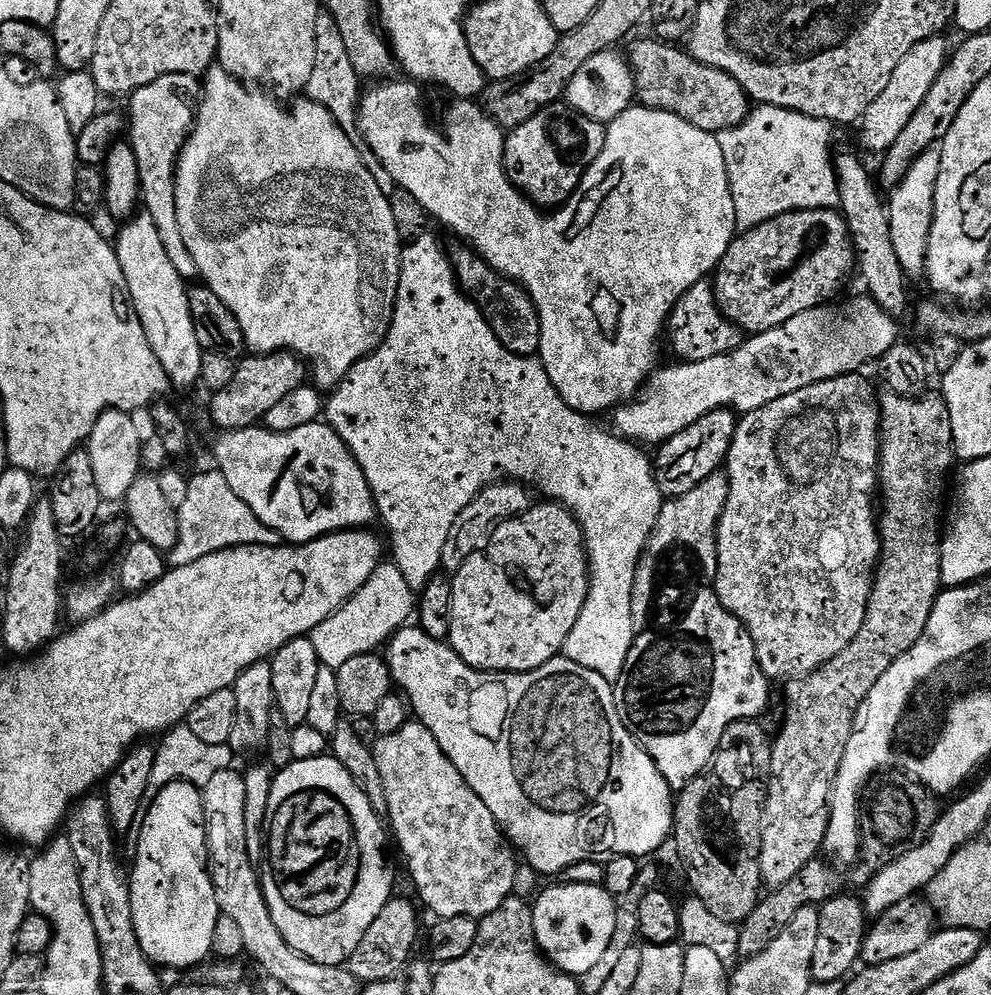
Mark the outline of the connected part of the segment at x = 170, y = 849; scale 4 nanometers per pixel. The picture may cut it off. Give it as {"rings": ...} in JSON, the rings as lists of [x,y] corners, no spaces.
{"rings":[[[184,780],[170,782],[146,810],[138,836],[139,832],[136,865],[130,868],[128,885],[138,942],[157,966],[195,969],[213,955],[214,928],[222,915],[208,871],[201,789]]]}

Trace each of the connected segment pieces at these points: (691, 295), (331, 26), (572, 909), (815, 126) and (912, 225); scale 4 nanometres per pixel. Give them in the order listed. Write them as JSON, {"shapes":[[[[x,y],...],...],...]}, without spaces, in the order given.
{"shapes":[[[[705,278],[698,281],[674,307],[668,316],[666,325],[666,340],[672,343],[672,348],[677,352],[679,359],[684,362],[718,358],[738,350],[745,342],[746,334],[736,324],[732,324],[720,313],[716,304],[716,293],[711,279]]],[[[321,11],[317,19],[315,30],[315,50],[313,73],[307,82],[305,97],[319,105],[326,106],[332,117],[342,126],[344,132],[352,139],[361,137],[359,130],[359,101],[362,95],[362,78],[354,70],[354,64],[347,53],[346,45],[343,43],[342,34],[339,33],[338,24],[334,16]]],[[[557,883],[557,888],[548,888],[535,897],[532,904],[534,934],[540,943],[540,950],[562,972],[582,978],[601,960],[610,938],[614,934],[614,914],[616,902],[612,895],[598,885],[574,885]]],[[[756,106],[738,126],[719,133],[722,158],[726,158],[728,181],[734,198],[737,229],[757,228],[762,222],[778,218],[787,212],[815,208],[839,209],[840,195],[834,158],[832,148],[828,146],[832,140],[831,131],[833,132],[833,129],[827,120],[815,120],[806,114],[798,114],[785,108]]],[[[933,146],[916,158],[910,170],[906,170],[902,182],[891,189],[890,199],[886,204],[890,222],[890,242],[894,242],[898,262],[902,262],[904,275],[909,278],[923,277],[928,266],[928,239],[934,214],[938,170],[942,170],[942,154],[939,147]]]]}

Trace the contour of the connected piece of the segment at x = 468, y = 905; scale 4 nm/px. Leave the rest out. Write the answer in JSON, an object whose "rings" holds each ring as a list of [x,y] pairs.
{"rings":[[[409,722],[402,726],[402,730],[379,737],[374,751],[378,771],[382,774],[382,786],[386,786],[386,820],[394,844],[400,847],[404,855],[404,864],[412,875],[412,884],[420,895],[419,903],[424,903],[433,912],[433,917],[441,920],[469,916],[479,922],[494,914],[494,910],[498,910],[498,906],[502,906],[502,902],[506,902],[506,898],[514,893],[518,856],[498,826],[494,814],[490,814],[486,802],[482,802],[482,798],[470,790],[466,778],[458,774],[458,766],[454,766],[454,762],[442,754],[438,738],[434,738],[424,724]]]}

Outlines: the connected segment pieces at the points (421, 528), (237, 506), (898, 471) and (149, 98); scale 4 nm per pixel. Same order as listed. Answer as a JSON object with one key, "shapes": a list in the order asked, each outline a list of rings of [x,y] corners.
{"shapes":[[[[425,234],[419,236],[416,240],[405,243],[403,245],[402,251],[400,253],[400,281],[398,282],[398,294],[396,295],[396,305],[394,306],[394,314],[392,315],[392,321],[390,322],[390,330],[386,334],[386,338],[378,345],[373,352],[371,352],[366,358],[362,358],[353,366],[351,370],[346,374],[346,378],[341,384],[334,389],[331,393],[332,396],[327,397],[326,400],[326,422],[334,429],[335,432],[342,438],[342,442],[346,442],[346,446],[354,454],[354,458],[358,462],[358,466],[362,468],[362,474],[366,474],[366,482],[370,482],[370,490],[372,491],[372,496],[375,499],[377,517],[380,522],[384,522],[387,530],[390,532],[390,556],[393,561],[393,564],[396,565],[398,570],[402,573],[404,579],[406,580],[408,586],[415,594],[419,594],[422,589],[430,583],[430,581],[435,577],[439,570],[441,569],[441,558],[443,547],[447,541],[447,535],[450,534],[450,529],[454,526],[454,522],[457,521],[458,514],[462,512],[470,504],[474,502],[474,498],[482,491],[486,486],[491,484],[496,484],[500,480],[518,480],[521,484],[525,486],[531,486],[537,493],[540,492],[541,497],[547,498],[549,501],[563,504],[565,508],[568,508],[576,516],[576,521],[580,523],[580,529],[584,535],[584,548],[588,551],[588,593],[586,594],[586,602],[582,606],[582,614],[578,614],[578,622],[574,622],[574,630],[570,630],[570,638],[566,638],[564,643],[564,650],[562,653],[563,659],[569,660],[570,662],[578,662],[578,666],[586,666],[586,670],[594,670],[594,674],[602,674],[602,678],[606,678],[609,682],[614,682],[622,674],[622,666],[626,662],[626,658],[630,654],[632,649],[632,644],[635,642],[638,633],[634,630],[634,622],[630,618],[630,590],[634,590],[634,570],[640,564],[640,556],[644,553],[644,548],[648,544],[648,539],[650,534],[654,530],[654,526],[658,522],[658,514],[662,510],[664,501],[666,497],[663,493],[660,492],[659,484],[656,481],[656,476],[653,472],[653,461],[650,459],[650,456],[647,456],[645,449],[643,447],[637,446],[633,441],[624,439],[623,436],[617,434],[615,431],[603,428],[600,424],[595,424],[592,421],[592,418],[589,418],[585,413],[575,412],[570,406],[566,406],[566,402],[562,402],[562,398],[558,394],[558,390],[554,390],[554,382],[550,382],[550,374],[546,374],[544,369],[544,364],[536,356],[515,356],[510,350],[506,350],[506,346],[502,346],[502,342],[498,342],[498,338],[494,334],[494,330],[490,330],[490,326],[486,321],[484,321],[484,315],[478,310],[478,306],[474,303],[473,300],[468,299],[465,296],[464,291],[460,288],[460,285],[456,283],[456,271],[452,268],[452,262],[449,256],[449,253],[444,252],[444,248],[440,245],[440,240],[433,234]]],[[[218,470],[200,472],[188,481],[186,498],[182,506],[176,510],[178,518],[178,542],[170,553],[171,567],[190,566],[190,562],[198,562],[198,558],[206,558],[206,554],[214,554],[218,550],[237,548],[243,544],[261,544],[279,548],[282,538],[270,526],[266,526],[234,494],[230,482]]],[[[885,391],[879,397],[881,438],[880,483],[878,485],[878,492],[882,497],[882,511],[878,516],[878,523],[880,525],[880,562],[876,565],[876,574],[872,581],[872,593],[870,594],[870,602],[866,610],[864,625],[862,626],[862,630],[858,630],[854,642],[850,642],[850,646],[846,646],[846,650],[842,650],[840,656],[836,656],[830,662],[826,662],[818,670],[810,673],[809,676],[802,676],[787,681],[785,688],[788,689],[784,692],[784,725],[780,728],[780,737],[777,738],[776,745],[771,745],[770,748],[772,777],[768,780],[768,796],[766,792],[766,799],[764,800],[764,825],[762,826],[762,838],[760,839],[760,879],[765,889],[775,890],[786,886],[786,882],[797,879],[800,871],[811,860],[815,860],[821,855],[822,845],[826,838],[826,830],[828,829],[827,811],[830,807],[832,784],[836,780],[838,766],[842,766],[842,754],[846,754],[846,742],[850,742],[850,734],[854,730],[854,718],[858,714],[862,702],[870,694],[870,690],[874,690],[874,682],[878,682],[878,678],[882,678],[882,674],[886,674],[886,670],[890,670],[892,663],[898,658],[902,658],[902,654],[906,654],[906,650],[910,650],[910,646],[914,646],[914,642],[918,642],[918,638],[922,638],[922,630],[926,630],[926,622],[930,622],[930,614],[934,610],[934,602],[942,591],[940,582],[940,567],[942,566],[940,541],[942,539],[942,521],[946,516],[946,508],[944,512],[944,504],[940,499],[943,498],[944,487],[948,484],[948,471],[951,470],[952,464],[954,465],[954,449],[952,446],[950,410],[946,406],[943,395],[932,395],[925,394],[919,398],[913,398]]],[[[166,74],[162,78],[154,78],[150,86],[142,86],[132,93],[126,111],[126,136],[134,150],[134,158],[138,158],[143,211],[154,218],[154,226],[158,226],[158,234],[166,245],[166,254],[170,254],[174,270],[178,270],[186,282],[195,281],[200,271],[194,262],[194,254],[190,254],[190,250],[186,250],[186,242],[182,242],[182,230],[178,230],[176,163],[196,122],[196,109],[201,95],[202,84],[197,77]]]]}

